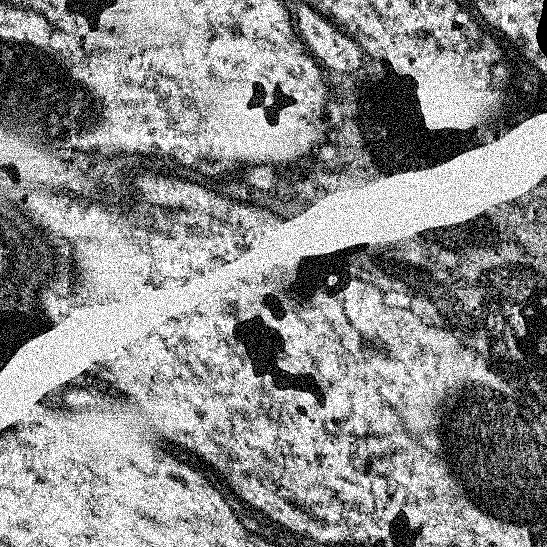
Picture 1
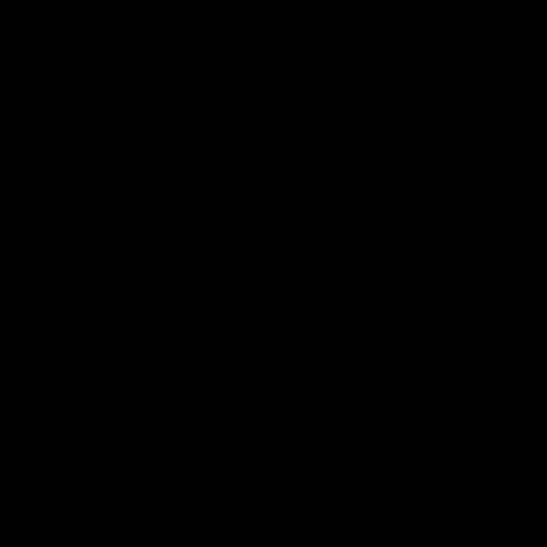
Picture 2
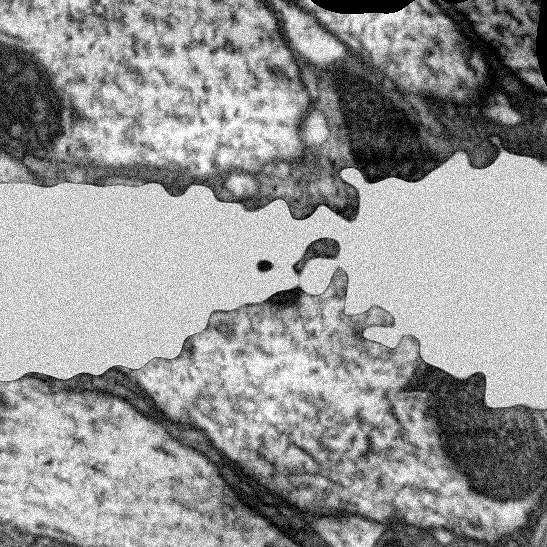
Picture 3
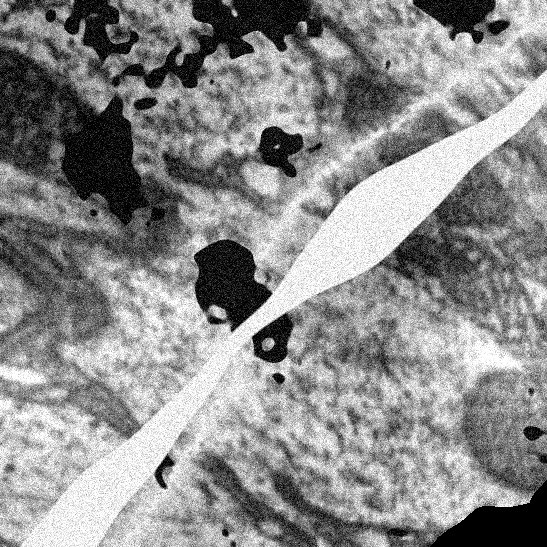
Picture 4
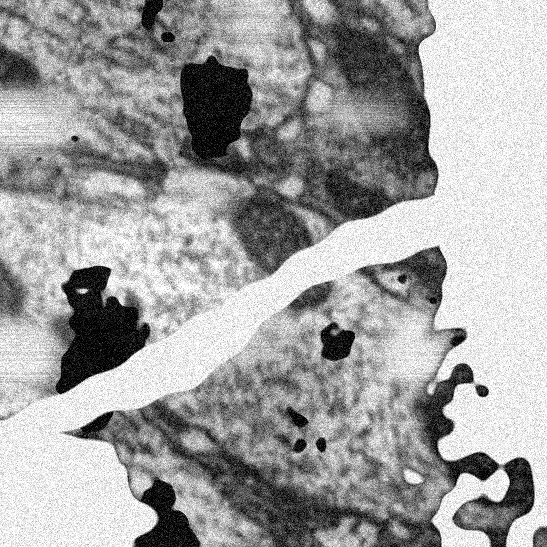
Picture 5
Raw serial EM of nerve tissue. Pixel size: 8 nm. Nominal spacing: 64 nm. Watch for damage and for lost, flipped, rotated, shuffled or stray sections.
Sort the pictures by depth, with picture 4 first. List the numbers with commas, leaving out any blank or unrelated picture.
4, 1, 3, 5

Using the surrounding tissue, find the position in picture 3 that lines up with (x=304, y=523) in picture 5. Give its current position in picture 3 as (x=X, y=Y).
(x=301, y=516)

